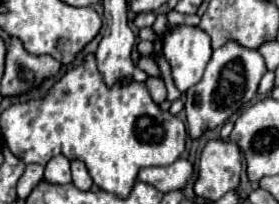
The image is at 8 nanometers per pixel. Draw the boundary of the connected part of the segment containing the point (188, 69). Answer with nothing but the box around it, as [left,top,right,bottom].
[139,25,213,93]

